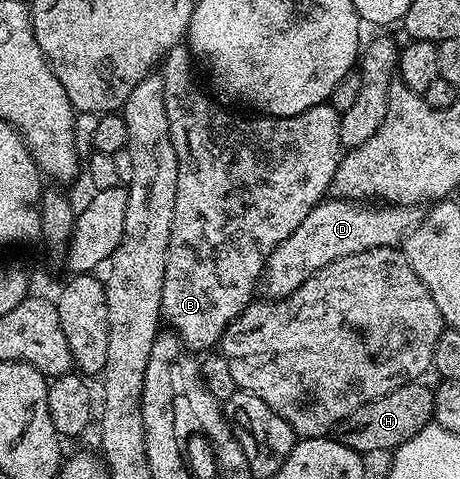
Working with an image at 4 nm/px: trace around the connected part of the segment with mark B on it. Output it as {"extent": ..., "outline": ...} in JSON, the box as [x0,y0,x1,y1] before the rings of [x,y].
{"extent":[159,45,343,353],"outline":[[[185,45],[171,48],[159,64],[159,74],[163,81],[163,109],[167,109],[169,136],[177,158],[177,188],[175,189],[173,219],[169,229],[169,248],[165,254],[165,272],[163,273],[163,289],[161,290],[161,313],[164,322],[166,324],[169,322],[173,326],[170,328],[190,351],[205,353],[220,344],[221,335],[227,329],[230,321],[237,318],[249,306],[254,298],[253,286],[256,283],[258,286],[265,269],[265,262],[269,260],[270,253],[287,237],[291,237],[291,233],[295,233],[295,229],[299,229],[303,217],[307,217],[307,213],[326,198],[333,184],[337,160],[342,154],[343,148],[339,137],[341,116],[334,107],[329,106],[328,102],[315,105],[295,117],[283,117],[282,119],[253,117],[257,119],[244,119],[241,115],[232,115],[231,112],[224,111],[221,107],[216,107],[197,88],[197,79],[193,76],[193,67],[195,68],[194,60],[191,58],[188,46]]]}

